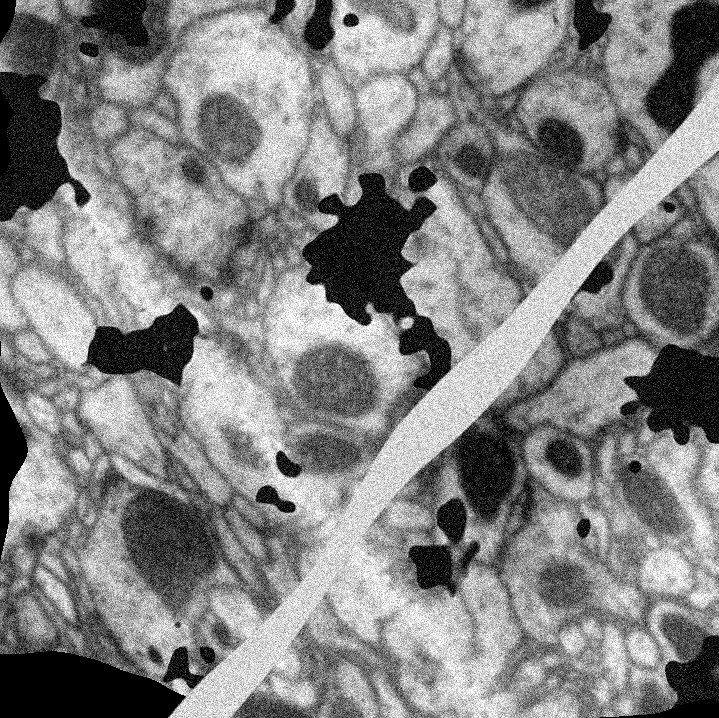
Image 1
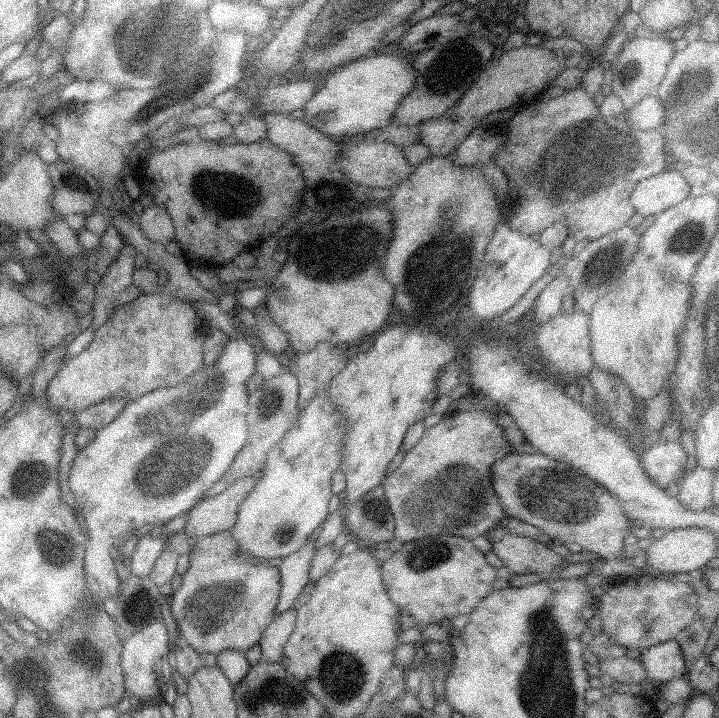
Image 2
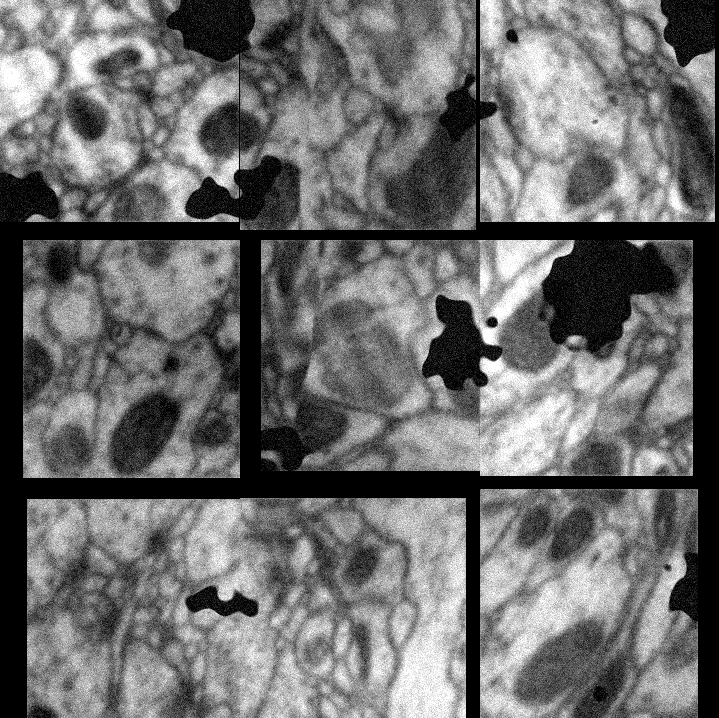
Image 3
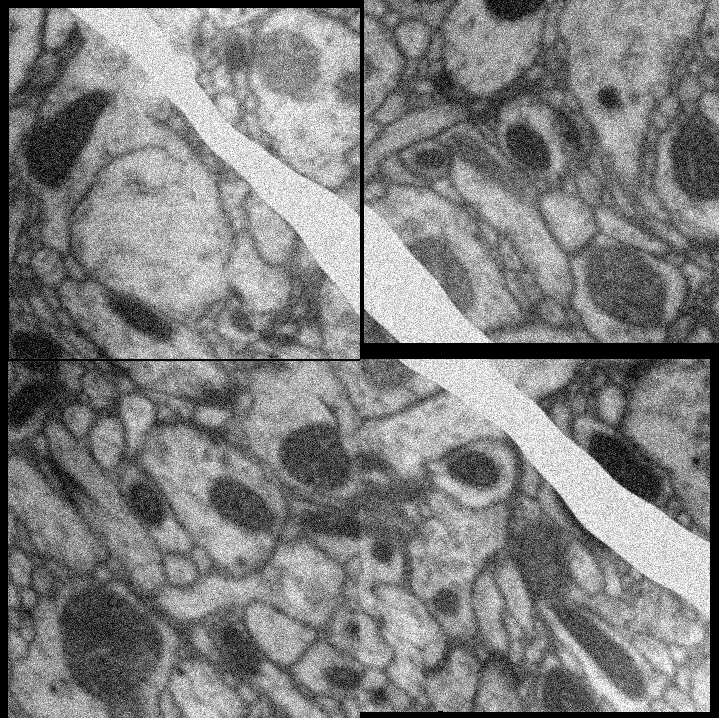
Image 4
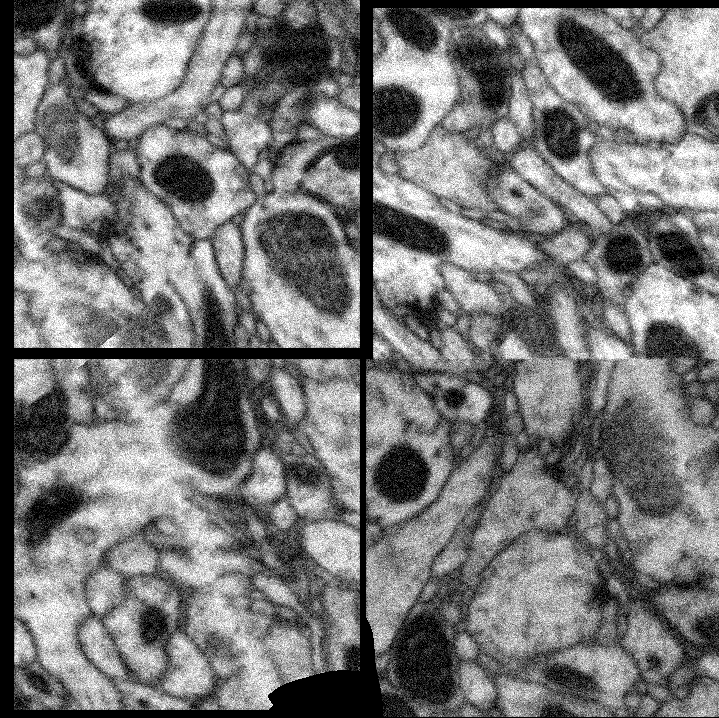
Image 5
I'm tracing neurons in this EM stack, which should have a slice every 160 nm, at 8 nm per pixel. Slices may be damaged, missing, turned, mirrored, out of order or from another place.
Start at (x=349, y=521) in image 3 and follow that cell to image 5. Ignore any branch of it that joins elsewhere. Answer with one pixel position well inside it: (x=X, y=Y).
(x=137, y=557)

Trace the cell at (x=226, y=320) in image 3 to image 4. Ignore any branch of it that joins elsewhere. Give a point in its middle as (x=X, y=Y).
(x=609, y=398)

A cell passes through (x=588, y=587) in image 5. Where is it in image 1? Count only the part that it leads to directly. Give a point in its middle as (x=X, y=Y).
(x=256, y=100)

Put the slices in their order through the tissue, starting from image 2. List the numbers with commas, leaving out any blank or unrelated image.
2, 1, 4, 5, 3

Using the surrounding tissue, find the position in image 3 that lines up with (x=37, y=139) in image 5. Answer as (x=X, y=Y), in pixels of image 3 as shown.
(x=357, y=98)

